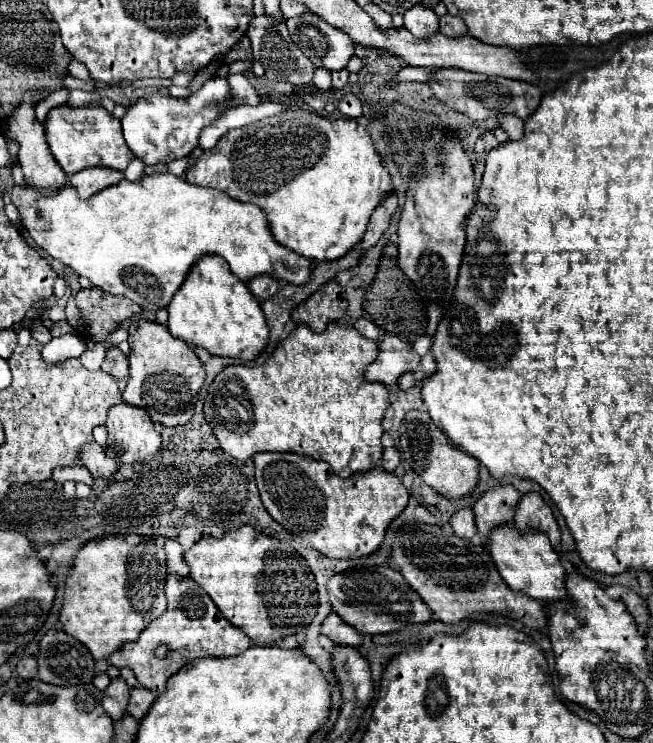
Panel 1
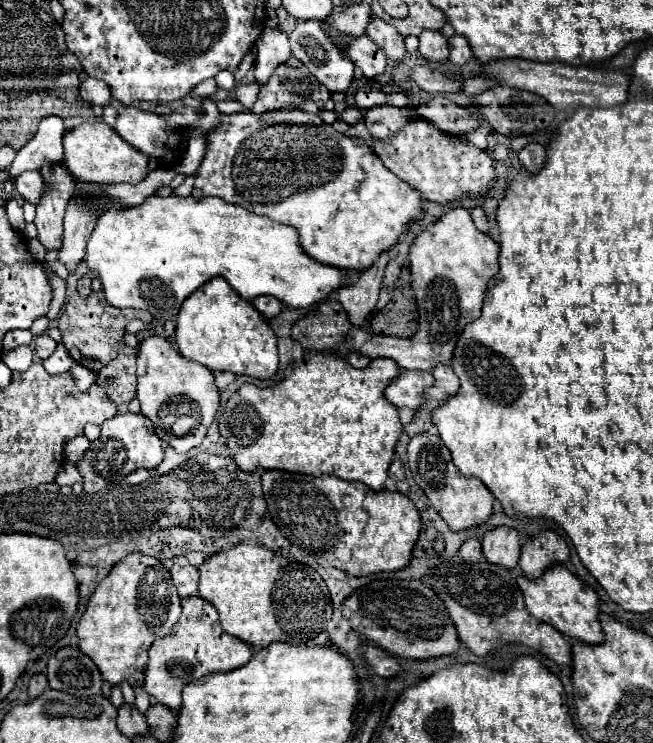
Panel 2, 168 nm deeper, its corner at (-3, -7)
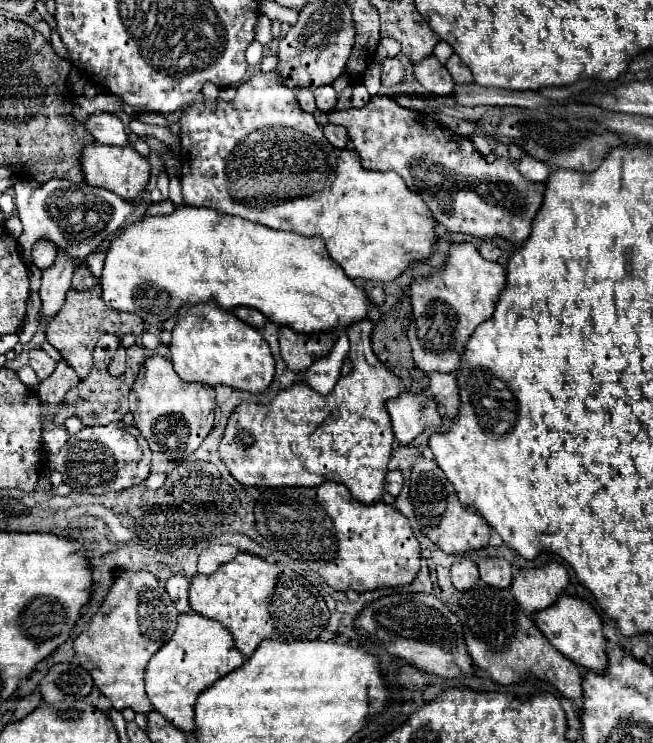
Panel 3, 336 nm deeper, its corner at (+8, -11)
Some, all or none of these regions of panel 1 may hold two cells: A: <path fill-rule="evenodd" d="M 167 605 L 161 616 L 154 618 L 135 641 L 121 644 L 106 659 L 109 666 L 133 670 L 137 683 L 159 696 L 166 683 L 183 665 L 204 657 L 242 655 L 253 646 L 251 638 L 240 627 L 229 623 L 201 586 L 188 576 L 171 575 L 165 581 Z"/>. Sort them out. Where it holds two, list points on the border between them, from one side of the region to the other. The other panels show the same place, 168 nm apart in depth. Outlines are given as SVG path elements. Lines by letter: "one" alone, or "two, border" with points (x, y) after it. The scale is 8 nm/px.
A: one

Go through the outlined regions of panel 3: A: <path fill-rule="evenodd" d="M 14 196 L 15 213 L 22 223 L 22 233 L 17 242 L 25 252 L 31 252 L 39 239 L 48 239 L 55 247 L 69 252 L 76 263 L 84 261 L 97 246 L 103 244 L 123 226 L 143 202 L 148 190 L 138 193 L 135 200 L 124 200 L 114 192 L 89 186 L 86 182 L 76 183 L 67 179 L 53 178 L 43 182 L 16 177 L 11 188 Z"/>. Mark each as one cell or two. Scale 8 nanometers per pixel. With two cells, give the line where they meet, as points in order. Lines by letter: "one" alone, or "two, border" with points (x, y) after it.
A: one

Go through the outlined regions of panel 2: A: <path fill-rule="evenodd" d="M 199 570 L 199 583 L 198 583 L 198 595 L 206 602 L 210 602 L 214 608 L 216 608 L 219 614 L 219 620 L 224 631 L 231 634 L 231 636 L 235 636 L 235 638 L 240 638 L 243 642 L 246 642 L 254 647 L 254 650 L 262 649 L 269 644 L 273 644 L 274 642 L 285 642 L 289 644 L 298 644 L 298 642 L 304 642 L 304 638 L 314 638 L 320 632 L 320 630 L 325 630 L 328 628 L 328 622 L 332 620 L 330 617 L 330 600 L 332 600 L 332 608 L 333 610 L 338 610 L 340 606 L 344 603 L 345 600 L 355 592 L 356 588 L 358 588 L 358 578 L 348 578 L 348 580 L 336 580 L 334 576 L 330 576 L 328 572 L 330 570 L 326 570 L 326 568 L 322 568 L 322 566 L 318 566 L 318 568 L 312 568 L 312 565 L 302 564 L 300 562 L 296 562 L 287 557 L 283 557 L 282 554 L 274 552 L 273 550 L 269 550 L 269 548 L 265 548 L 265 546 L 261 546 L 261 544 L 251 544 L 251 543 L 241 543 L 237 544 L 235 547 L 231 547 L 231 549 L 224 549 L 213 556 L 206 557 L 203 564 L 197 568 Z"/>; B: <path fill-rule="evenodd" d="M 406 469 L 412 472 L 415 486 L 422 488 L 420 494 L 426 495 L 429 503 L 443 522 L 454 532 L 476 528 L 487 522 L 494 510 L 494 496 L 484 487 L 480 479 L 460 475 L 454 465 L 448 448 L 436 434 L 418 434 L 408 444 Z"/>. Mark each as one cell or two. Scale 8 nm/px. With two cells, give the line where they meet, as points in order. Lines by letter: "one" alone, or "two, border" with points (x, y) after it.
A: one
B: one

